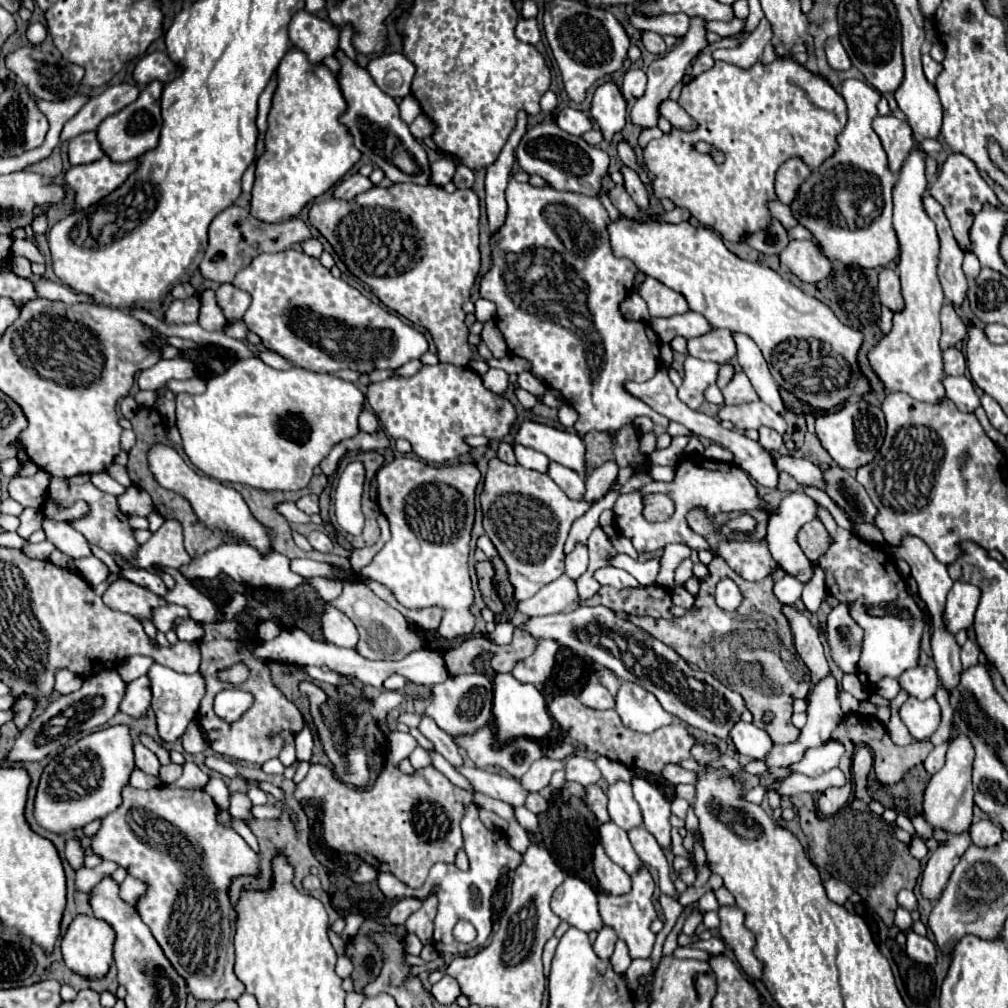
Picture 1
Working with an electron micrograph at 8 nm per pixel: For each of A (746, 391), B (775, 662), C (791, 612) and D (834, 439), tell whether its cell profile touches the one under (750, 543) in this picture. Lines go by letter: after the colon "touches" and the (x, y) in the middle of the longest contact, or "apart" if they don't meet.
A: apart
B: touches (752, 581)
C: apart
D: apart

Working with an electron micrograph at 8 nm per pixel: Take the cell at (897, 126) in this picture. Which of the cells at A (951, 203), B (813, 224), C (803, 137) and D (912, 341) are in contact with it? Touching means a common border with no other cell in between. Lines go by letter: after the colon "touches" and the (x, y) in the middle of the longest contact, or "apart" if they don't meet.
A: apart
B: touches (882, 146)
C: apart
D: touches (908, 153)

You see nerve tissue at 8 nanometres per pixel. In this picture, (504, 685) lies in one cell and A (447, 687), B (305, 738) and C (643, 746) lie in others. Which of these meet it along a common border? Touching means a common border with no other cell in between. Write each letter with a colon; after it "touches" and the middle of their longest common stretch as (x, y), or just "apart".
A: touches (492, 702)
B: apart
C: touches (549, 713)

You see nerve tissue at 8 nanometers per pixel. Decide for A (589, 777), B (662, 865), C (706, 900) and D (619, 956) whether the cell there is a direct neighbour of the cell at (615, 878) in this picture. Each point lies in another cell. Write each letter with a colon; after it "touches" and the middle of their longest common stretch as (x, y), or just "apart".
A: apart
B: apart
C: apart
D: apart

